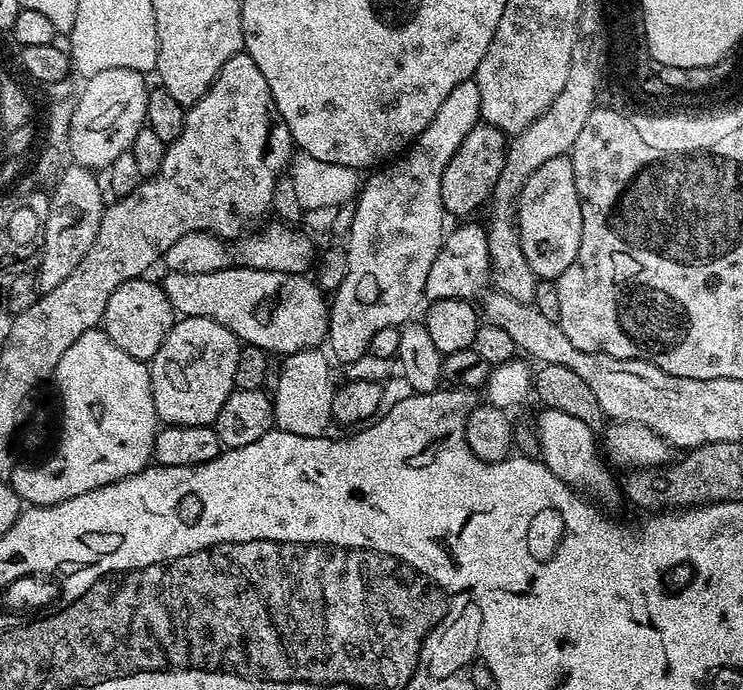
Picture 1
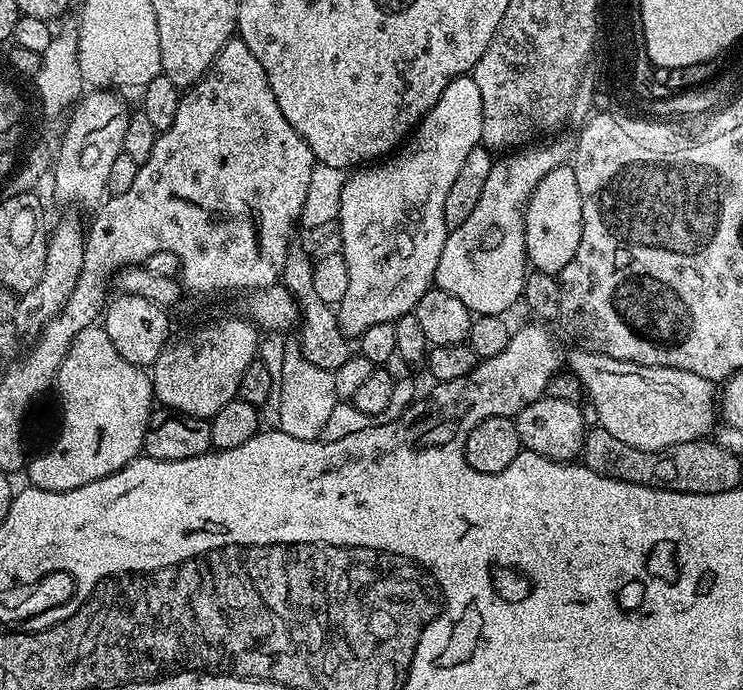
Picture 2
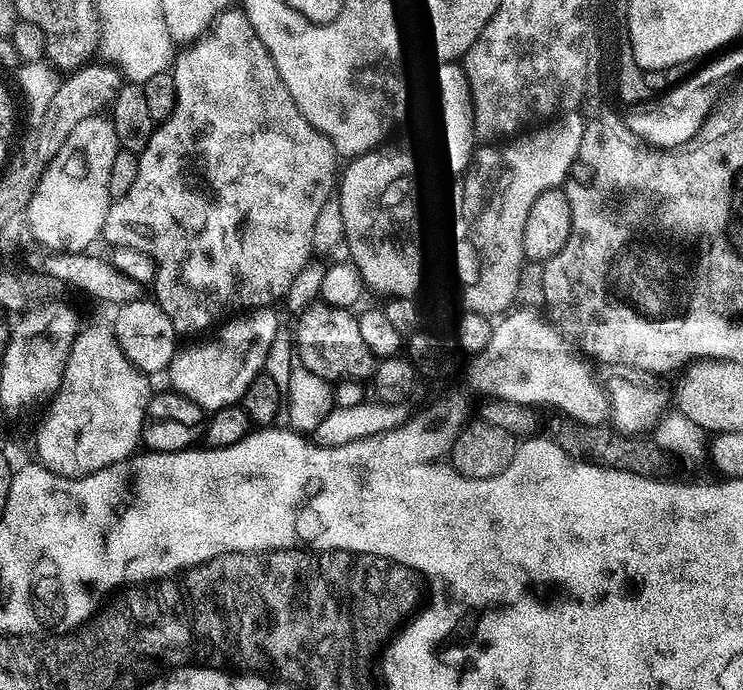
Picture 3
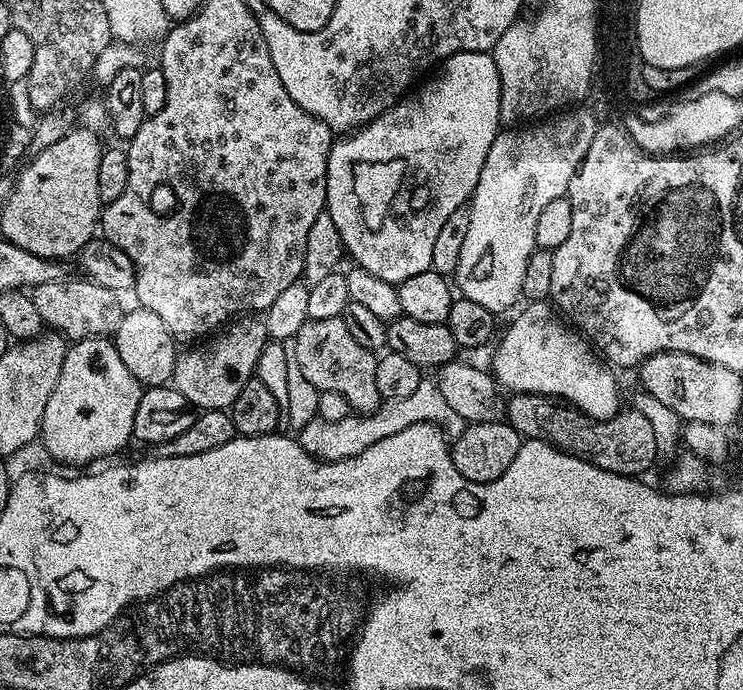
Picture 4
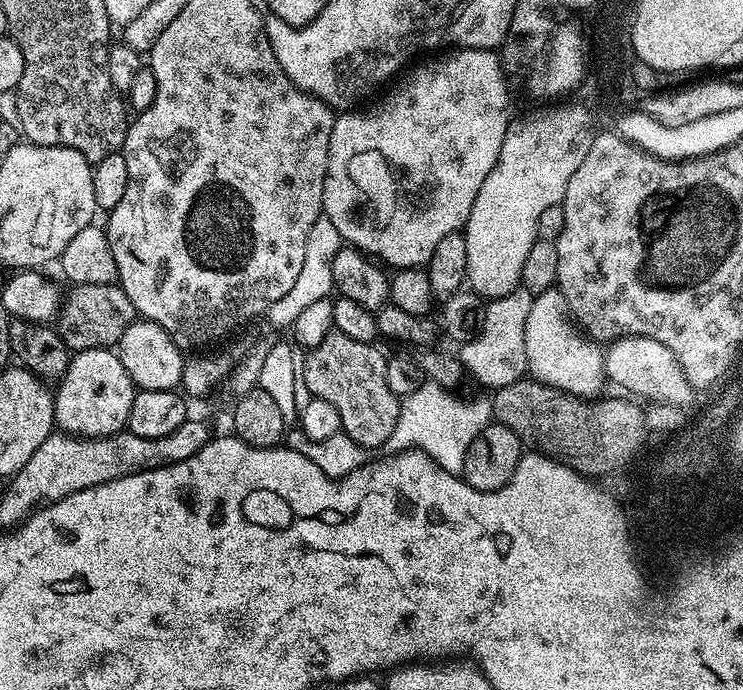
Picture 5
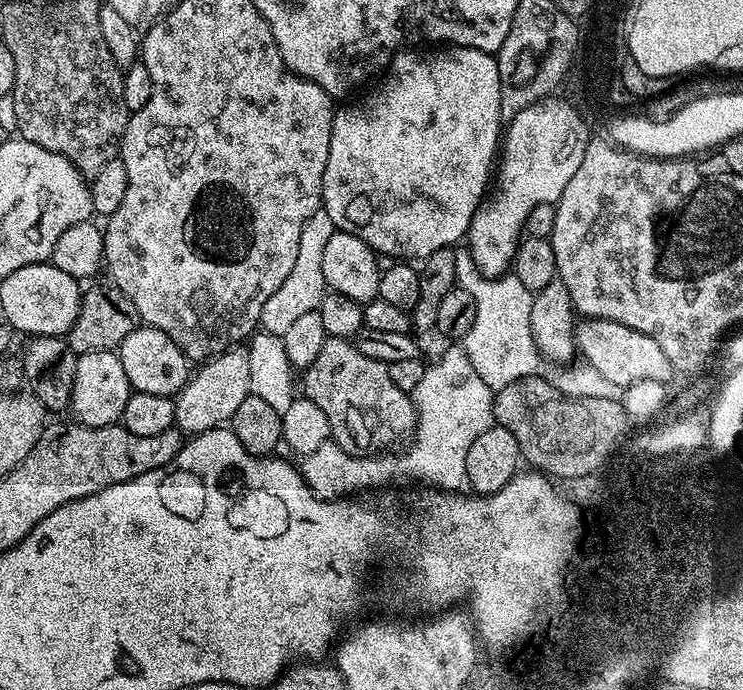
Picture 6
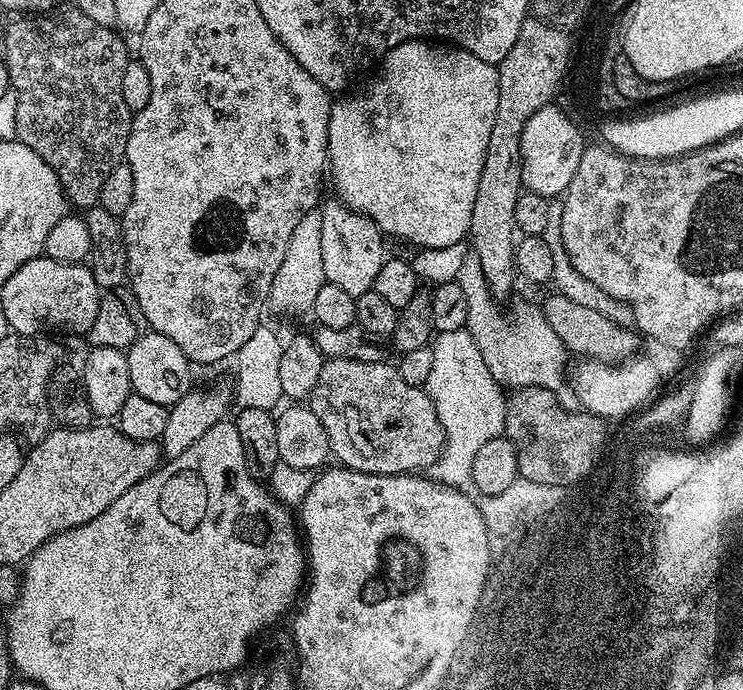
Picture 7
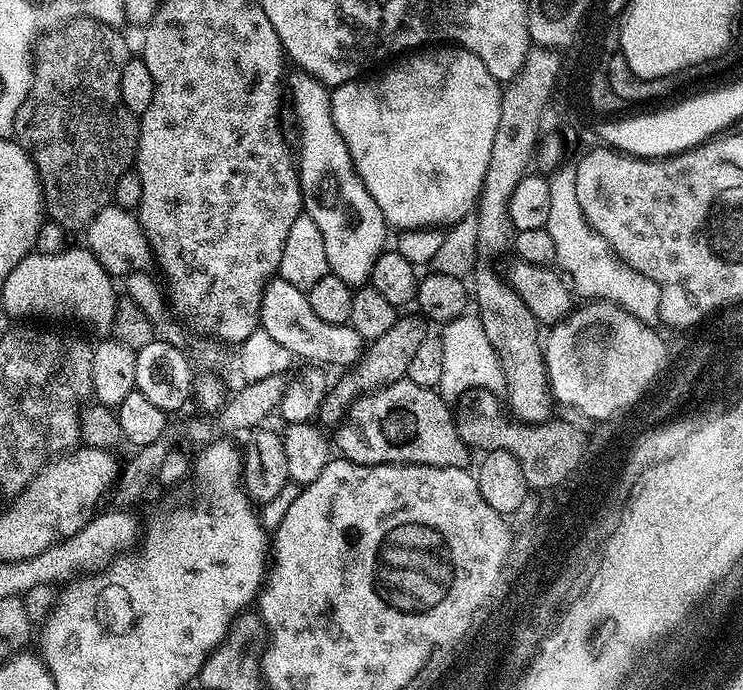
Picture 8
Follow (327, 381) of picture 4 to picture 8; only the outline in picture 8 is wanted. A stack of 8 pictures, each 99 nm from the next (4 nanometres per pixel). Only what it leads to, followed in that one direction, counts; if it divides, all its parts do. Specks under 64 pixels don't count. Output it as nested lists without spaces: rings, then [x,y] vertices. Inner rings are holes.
[[[407,378],[365,393],[358,408],[351,407],[334,436],[339,455],[358,465],[416,464],[443,468],[468,468],[470,450],[457,432],[449,403],[432,388],[417,386]]]

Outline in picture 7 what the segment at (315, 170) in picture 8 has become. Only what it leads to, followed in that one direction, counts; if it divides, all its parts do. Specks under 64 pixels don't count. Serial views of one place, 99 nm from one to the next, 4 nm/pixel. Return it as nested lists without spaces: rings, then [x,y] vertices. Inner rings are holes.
[[[339,202],[325,203],[319,209],[322,218],[322,270],[327,283],[346,290],[351,296],[361,296],[372,291],[374,278],[378,278],[380,265],[380,227],[370,218],[345,208]]]

